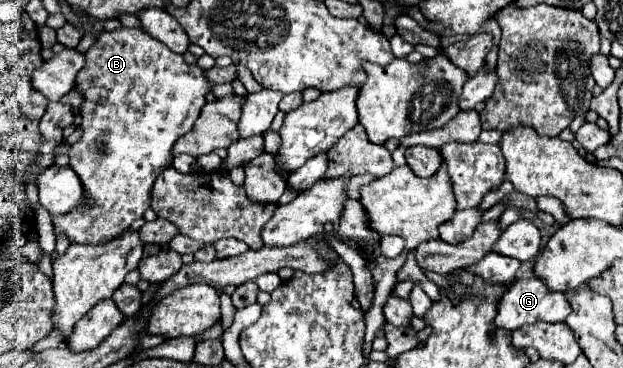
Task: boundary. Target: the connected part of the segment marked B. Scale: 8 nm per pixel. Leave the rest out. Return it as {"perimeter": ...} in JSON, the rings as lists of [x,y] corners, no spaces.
{"perimeter":[[[122,26],[122,28],[116,28],[116,30],[112,30],[112,32],[106,32],[106,30],[104,30],[104,32],[98,36],[98,40],[94,42],[94,46],[86,52],[86,56],[88,56],[88,66],[84,66],[84,70],[80,70],[80,76],[76,78],[76,88],[78,88],[78,90],[84,94],[84,98],[86,98],[86,100],[82,102],[82,106],[80,106],[84,136],[80,138],[80,142],[76,142],[76,144],[72,146],[72,150],[68,152],[68,156],[70,156],[70,168],[80,176],[80,180],[82,180],[82,184],[84,184],[84,188],[86,188],[86,192],[88,192],[88,202],[92,204],[92,208],[90,208],[88,212],[76,210],[76,212],[70,212],[68,216],[62,216],[62,218],[56,216],[56,218],[52,218],[52,222],[54,222],[54,232],[64,232],[64,234],[68,234],[72,242],[97,245],[100,242],[104,242],[104,240],[109,241],[122,234],[130,227],[132,222],[142,218],[144,212],[150,208],[150,204],[152,204],[152,186],[154,186],[156,178],[160,176],[160,172],[172,164],[172,160],[174,160],[174,158],[172,158],[172,146],[176,144],[176,140],[178,140],[180,136],[184,136],[188,130],[192,130],[192,126],[194,126],[194,122],[196,122],[196,118],[198,118],[202,106],[206,104],[204,96],[206,96],[206,92],[210,92],[210,84],[204,80],[204,72],[202,72],[196,64],[186,64],[180,54],[172,52],[166,44],[160,44],[160,40],[148,36],[148,34],[142,32],[140,28],[124,28],[124,26]]]}

